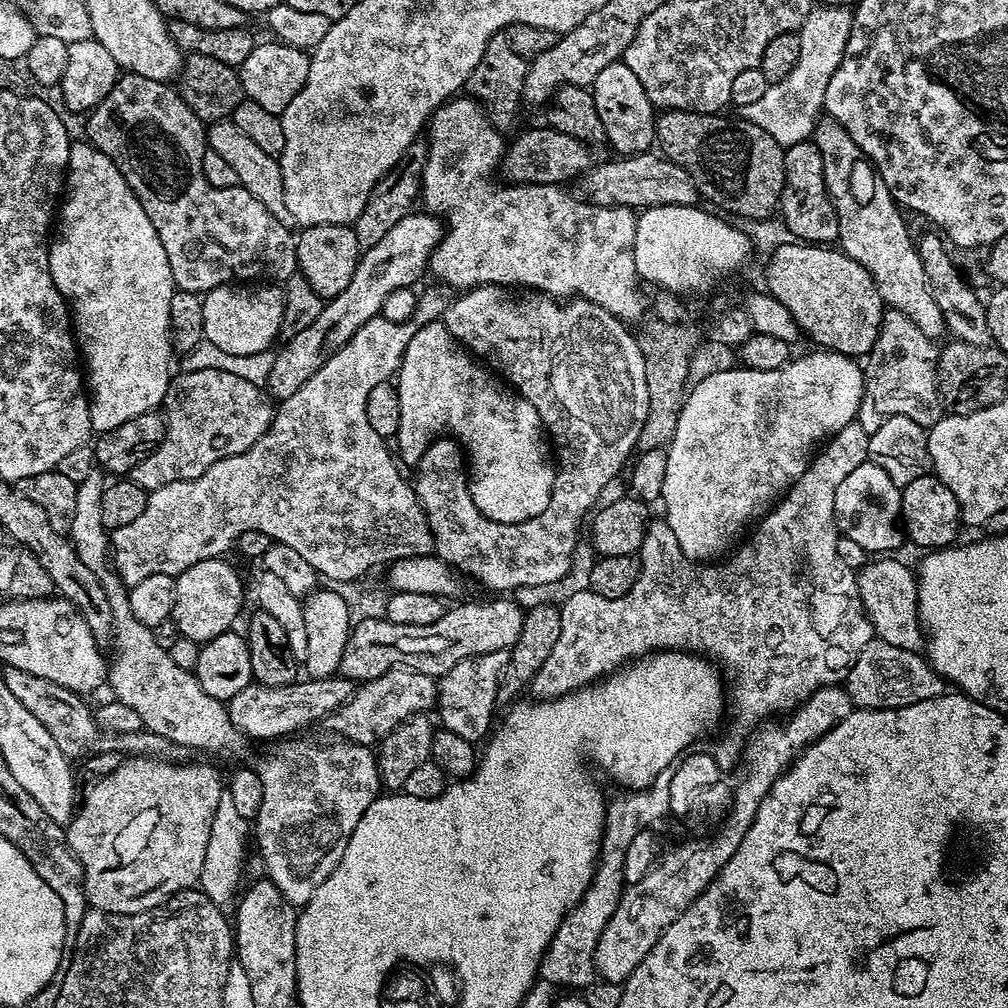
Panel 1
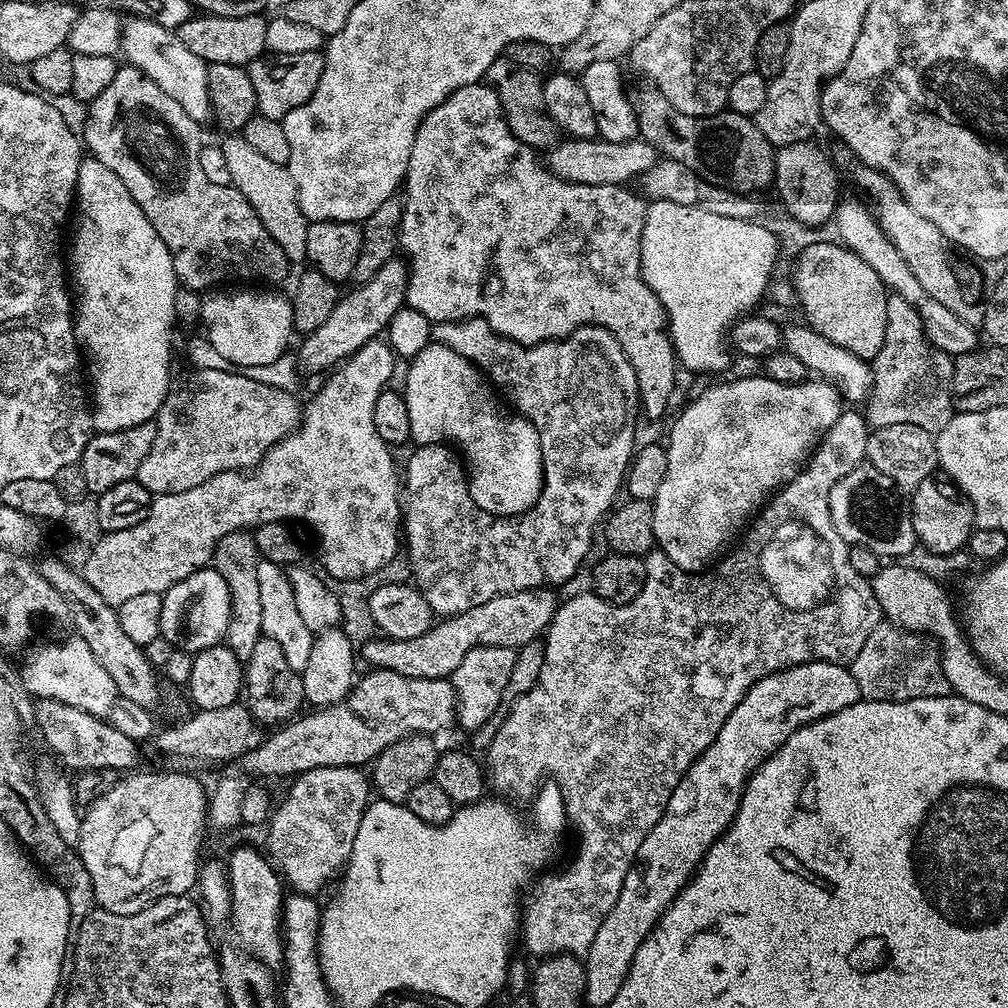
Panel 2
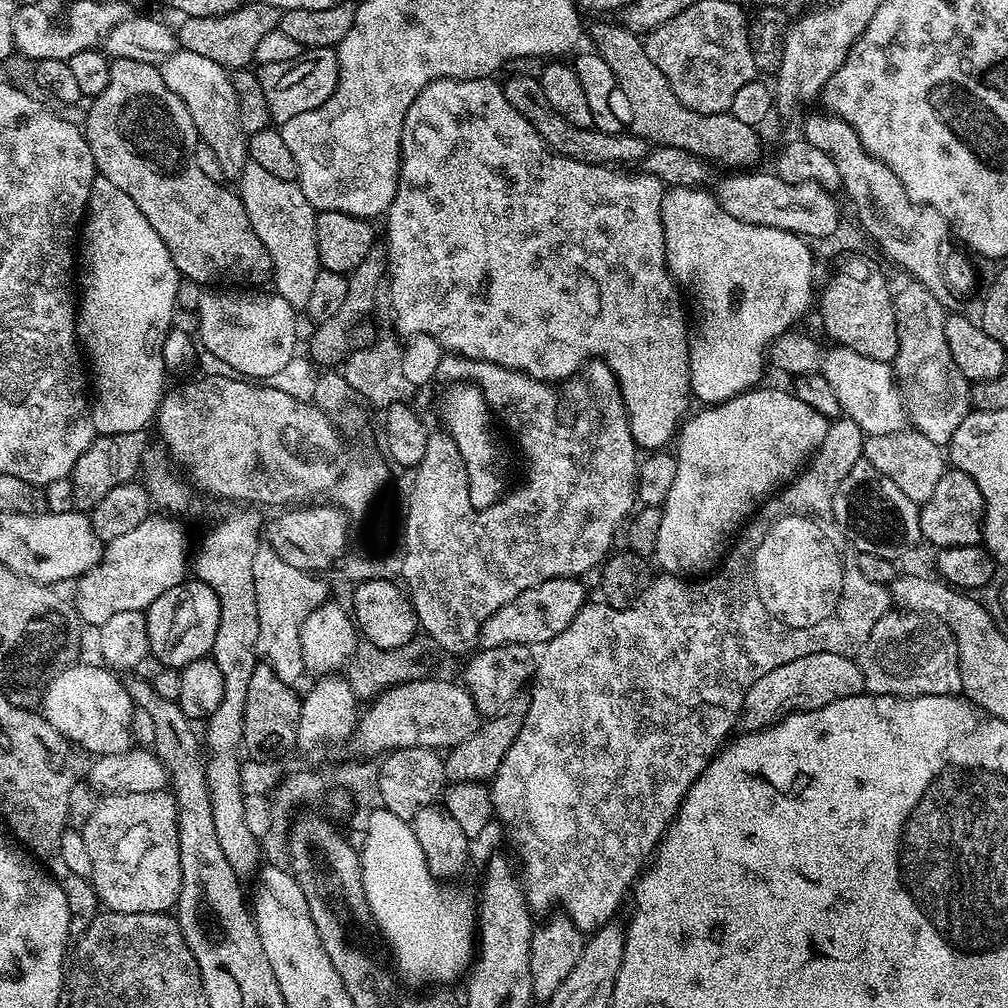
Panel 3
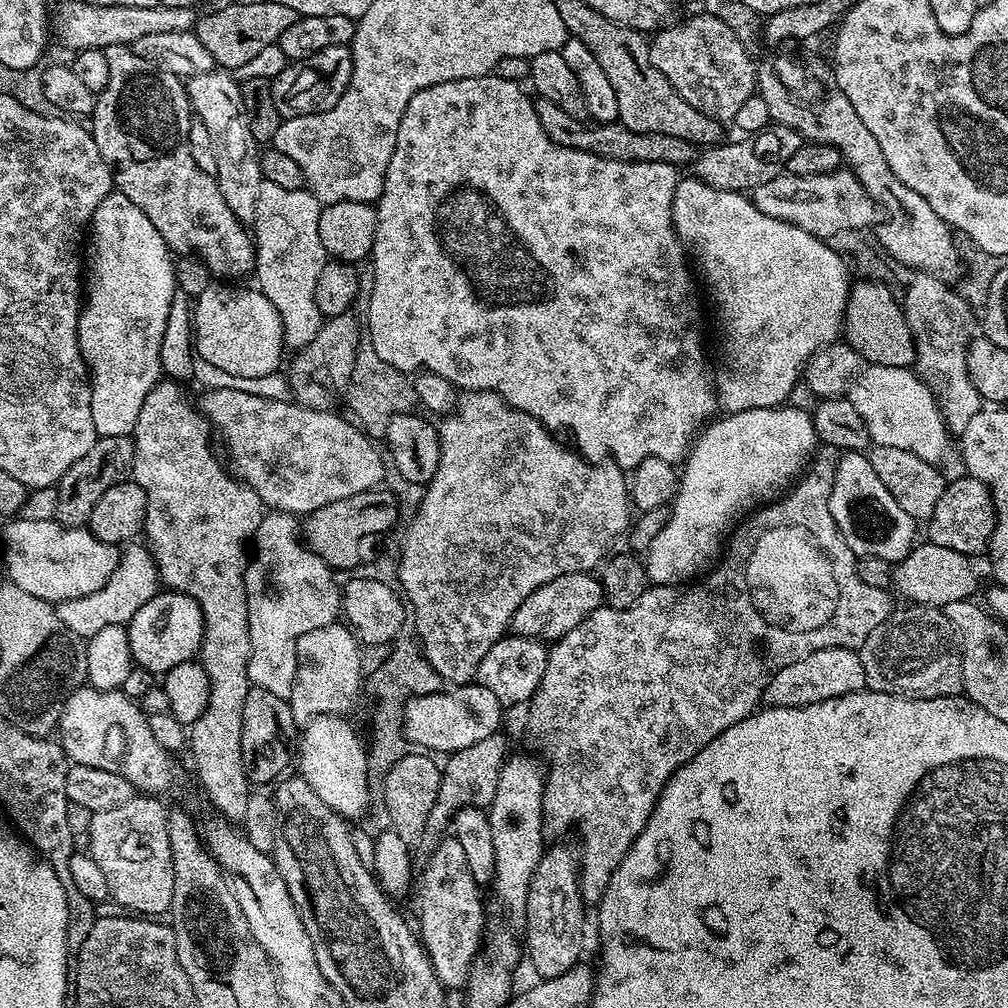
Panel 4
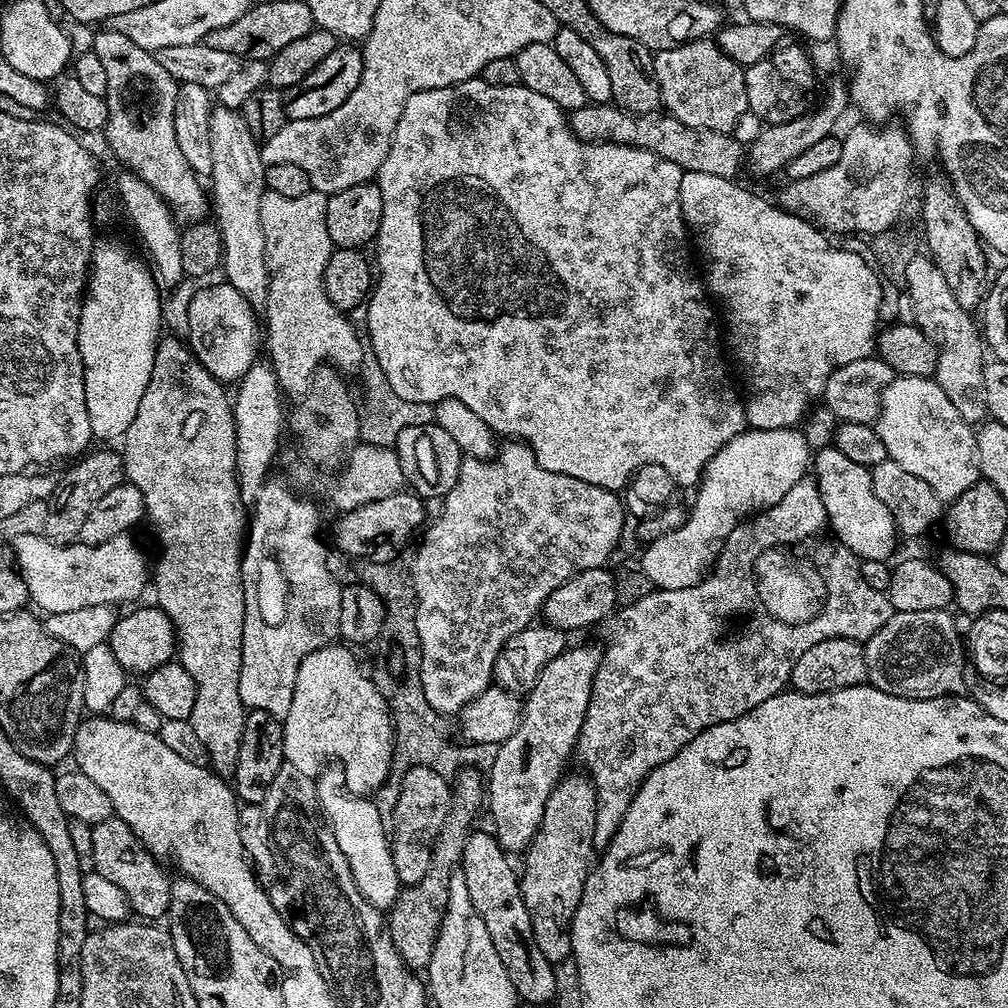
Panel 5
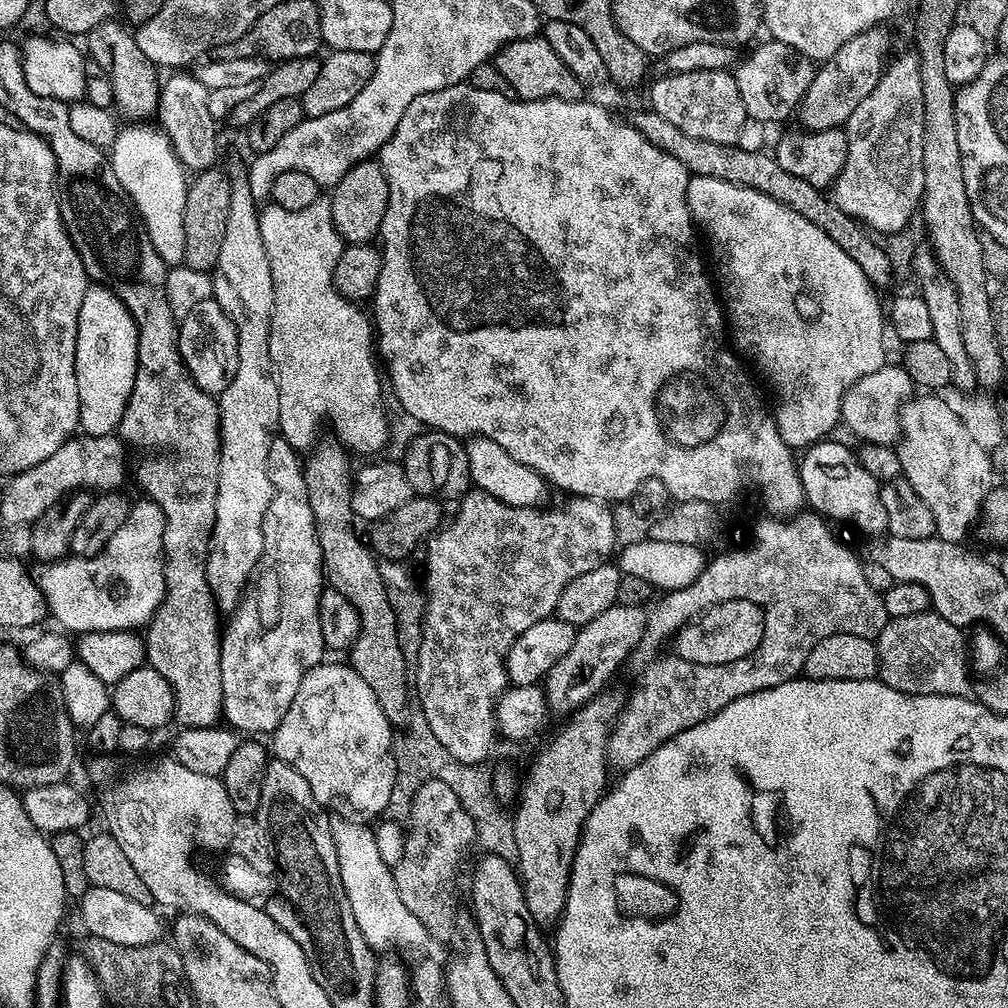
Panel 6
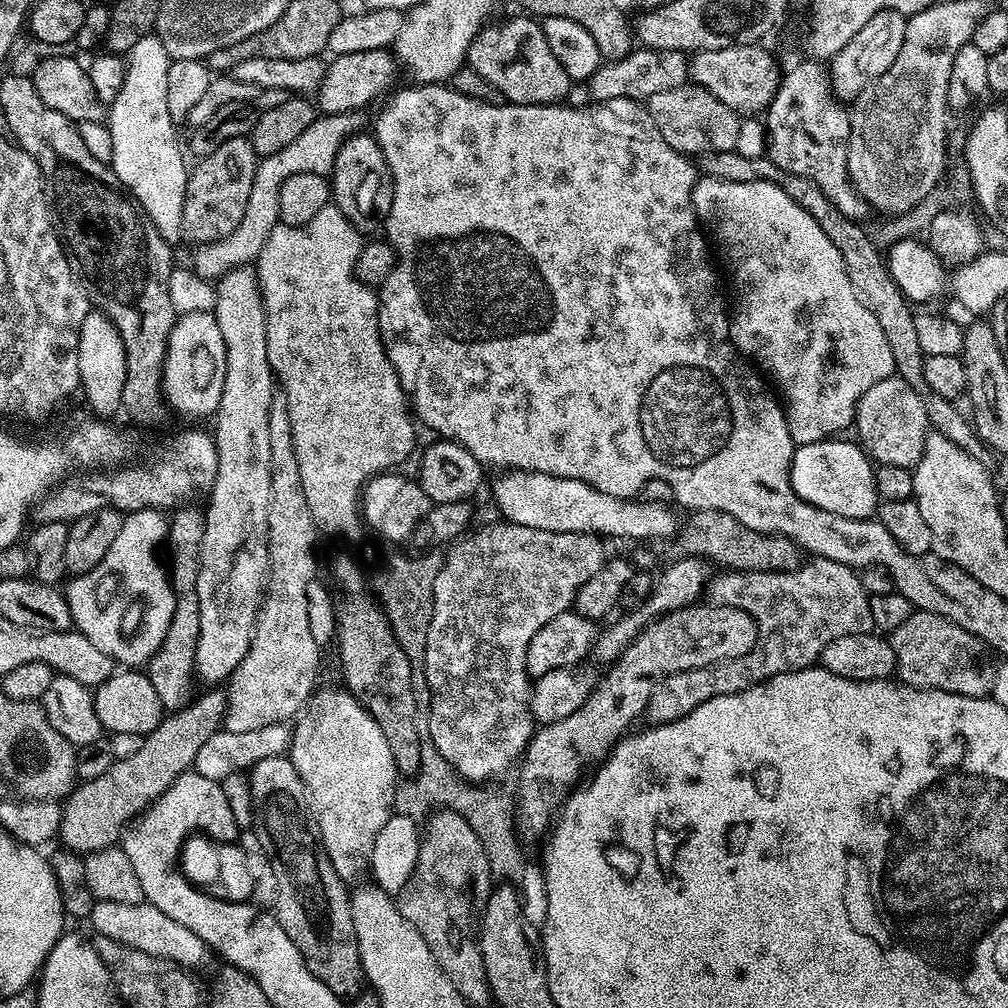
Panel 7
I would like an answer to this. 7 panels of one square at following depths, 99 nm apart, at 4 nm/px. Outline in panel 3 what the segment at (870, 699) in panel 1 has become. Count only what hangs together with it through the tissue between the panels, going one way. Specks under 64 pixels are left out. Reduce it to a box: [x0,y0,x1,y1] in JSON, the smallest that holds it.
[858,610,964,696]

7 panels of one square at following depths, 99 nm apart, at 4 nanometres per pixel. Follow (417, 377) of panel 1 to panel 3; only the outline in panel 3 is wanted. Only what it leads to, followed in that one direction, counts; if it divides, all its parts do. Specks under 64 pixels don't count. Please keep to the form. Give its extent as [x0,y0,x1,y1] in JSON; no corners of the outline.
[440,382,508,509]

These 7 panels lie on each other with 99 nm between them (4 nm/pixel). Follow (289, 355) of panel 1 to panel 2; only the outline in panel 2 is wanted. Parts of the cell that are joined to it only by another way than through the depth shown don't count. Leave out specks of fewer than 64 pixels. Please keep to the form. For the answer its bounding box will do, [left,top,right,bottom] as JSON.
[298,258,408,373]

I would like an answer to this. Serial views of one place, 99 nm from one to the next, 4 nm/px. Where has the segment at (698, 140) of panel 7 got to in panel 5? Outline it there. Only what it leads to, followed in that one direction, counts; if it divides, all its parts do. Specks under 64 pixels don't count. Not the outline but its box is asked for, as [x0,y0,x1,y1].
[652,38,748,133]

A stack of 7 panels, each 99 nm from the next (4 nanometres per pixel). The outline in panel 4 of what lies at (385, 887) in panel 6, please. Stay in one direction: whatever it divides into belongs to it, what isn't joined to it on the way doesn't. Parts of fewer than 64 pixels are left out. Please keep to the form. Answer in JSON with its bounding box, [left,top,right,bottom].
[298,714,369,818]

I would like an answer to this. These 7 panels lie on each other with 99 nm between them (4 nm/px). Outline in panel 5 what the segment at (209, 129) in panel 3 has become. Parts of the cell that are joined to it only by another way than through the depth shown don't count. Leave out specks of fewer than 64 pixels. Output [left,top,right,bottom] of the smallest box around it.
[210,106,268,306]

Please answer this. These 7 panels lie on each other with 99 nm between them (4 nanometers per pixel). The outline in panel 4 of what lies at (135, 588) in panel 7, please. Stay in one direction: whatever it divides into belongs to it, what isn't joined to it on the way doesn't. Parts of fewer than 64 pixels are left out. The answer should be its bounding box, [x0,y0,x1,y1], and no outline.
[4,518,121,602]

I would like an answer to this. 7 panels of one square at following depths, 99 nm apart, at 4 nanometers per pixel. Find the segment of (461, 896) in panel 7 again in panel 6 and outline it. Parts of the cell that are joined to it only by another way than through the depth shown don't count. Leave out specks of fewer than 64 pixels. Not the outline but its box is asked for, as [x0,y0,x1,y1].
[392,780,477,942]

